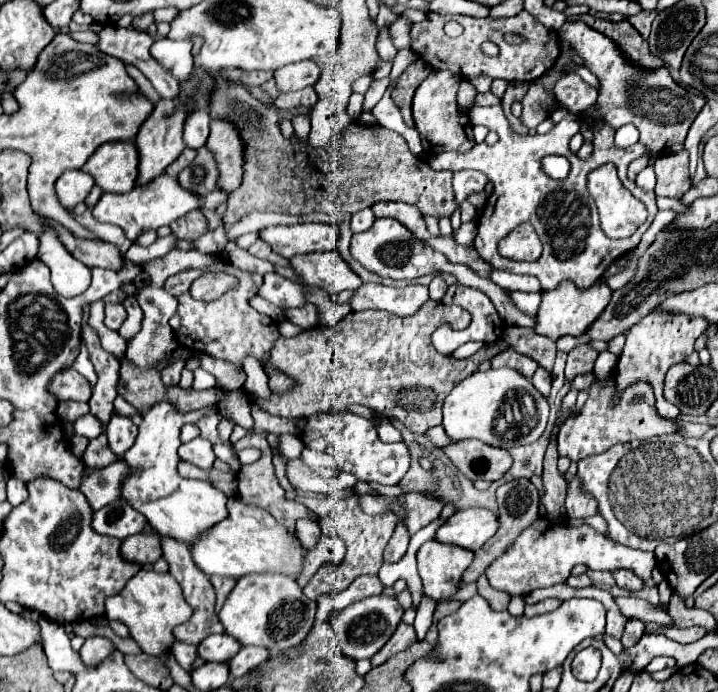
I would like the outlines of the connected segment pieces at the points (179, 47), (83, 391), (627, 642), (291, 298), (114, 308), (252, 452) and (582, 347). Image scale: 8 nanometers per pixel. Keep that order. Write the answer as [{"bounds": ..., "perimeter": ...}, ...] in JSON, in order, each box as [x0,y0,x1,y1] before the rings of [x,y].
[{"bounds":[151,40,193,82],"perimeter":[[[155,40],[151,46],[151,56],[169,70],[177,82],[187,82],[193,74],[193,58],[191,58],[191,42],[189,40]]]},{"bounds":[51,368,91,402],"perimeter":[[[73,368],[61,370],[53,382],[51,390],[59,400],[79,400],[79,402],[89,402],[91,396],[91,384],[87,382],[85,376],[75,372]]]},{"bounds":[621,620,645,648],"perimeter":[[[629,620],[627,628],[623,632],[623,638],[621,638],[623,646],[625,648],[633,648],[639,642],[639,638],[643,636],[643,630],[645,630],[645,622],[641,622],[641,620]]]},{"bounds":[259,272,307,308],"perimeter":[[[267,272],[265,282],[259,288],[259,296],[265,300],[271,300],[275,306],[281,308],[301,308],[307,304],[305,296],[307,288],[301,286],[299,282],[293,282],[289,278],[283,278],[277,272]]]},{"bounds":[104,303,127,330],"perimeter":[[[106,303],[104,308],[105,324],[111,328],[111,330],[117,330],[121,326],[121,322],[127,318],[127,312],[122,303],[111,304]]]},{"bounds":[237,448,261,465],"perimeter":[[[246,448],[238,451],[237,456],[242,465],[252,464],[261,457],[261,451],[256,448]]]},{"bounds":[565,344,597,380],"perimeter":[[[579,344],[569,352],[567,366],[565,366],[565,378],[571,380],[581,372],[593,372],[593,362],[597,358],[597,350],[593,350],[589,344]]]}]

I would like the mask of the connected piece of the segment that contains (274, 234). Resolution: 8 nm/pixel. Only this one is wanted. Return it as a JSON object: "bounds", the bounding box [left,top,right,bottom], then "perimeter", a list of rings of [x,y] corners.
{"bounds":[261,222,339,258],"perimeter":[[[303,222],[291,226],[267,226],[261,230],[261,240],[283,258],[305,252],[335,250],[339,228],[321,222]]]}

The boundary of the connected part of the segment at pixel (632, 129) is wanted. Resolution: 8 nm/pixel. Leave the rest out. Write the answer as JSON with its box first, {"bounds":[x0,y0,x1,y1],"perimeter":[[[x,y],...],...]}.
{"bounds":[615,124,639,148],"perimeter":[[[626,124],[616,130],[615,146],[625,148],[631,144],[637,143],[639,140],[639,131],[633,124]]]}

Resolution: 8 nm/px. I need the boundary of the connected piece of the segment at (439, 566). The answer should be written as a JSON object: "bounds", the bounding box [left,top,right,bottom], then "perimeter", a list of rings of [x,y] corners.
{"bounds":[417,540,475,602],"perimeter":[[[435,540],[425,542],[417,552],[423,592],[435,602],[451,600],[461,588],[463,572],[471,566],[473,556],[475,554],[465,548],[437,544]]]}

